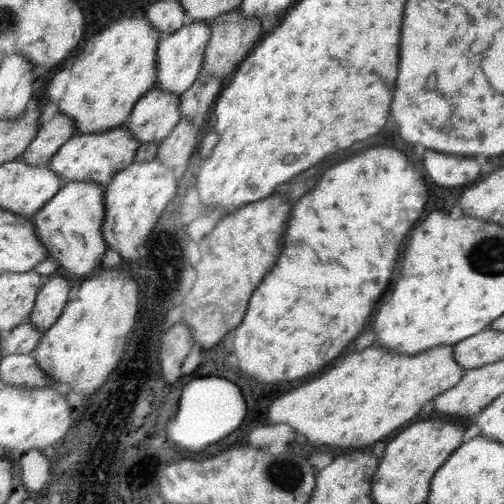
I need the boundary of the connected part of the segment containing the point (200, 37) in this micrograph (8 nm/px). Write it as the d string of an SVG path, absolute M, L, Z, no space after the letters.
M209 21L187 22L176 32L172 32L159 40L157 48L157 73L155 88L161 88L170 94L182 94L199 78L206 45L211 32Z

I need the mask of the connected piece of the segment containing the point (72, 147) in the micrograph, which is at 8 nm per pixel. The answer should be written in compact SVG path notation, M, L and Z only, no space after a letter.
M127 125L111 128L102 134L76 134L64 143L50 159L50 170L54 171L60 179L66 181L90 181L106 186L114 176L132 164L140 144Z

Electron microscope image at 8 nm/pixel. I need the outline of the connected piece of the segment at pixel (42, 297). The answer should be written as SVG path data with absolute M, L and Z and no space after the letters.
M53 274L47 283L38 291L36 302L26 322L32 323L44 333L62 314L68 302L72 279L65 274Z

